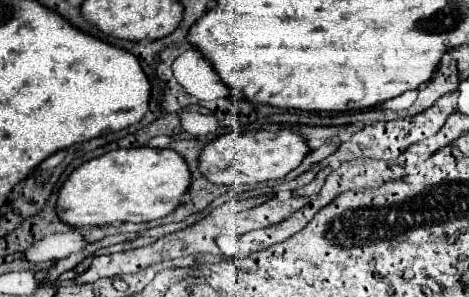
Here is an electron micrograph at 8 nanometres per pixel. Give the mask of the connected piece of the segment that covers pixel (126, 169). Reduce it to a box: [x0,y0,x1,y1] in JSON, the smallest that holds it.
[58,149,192,227]

